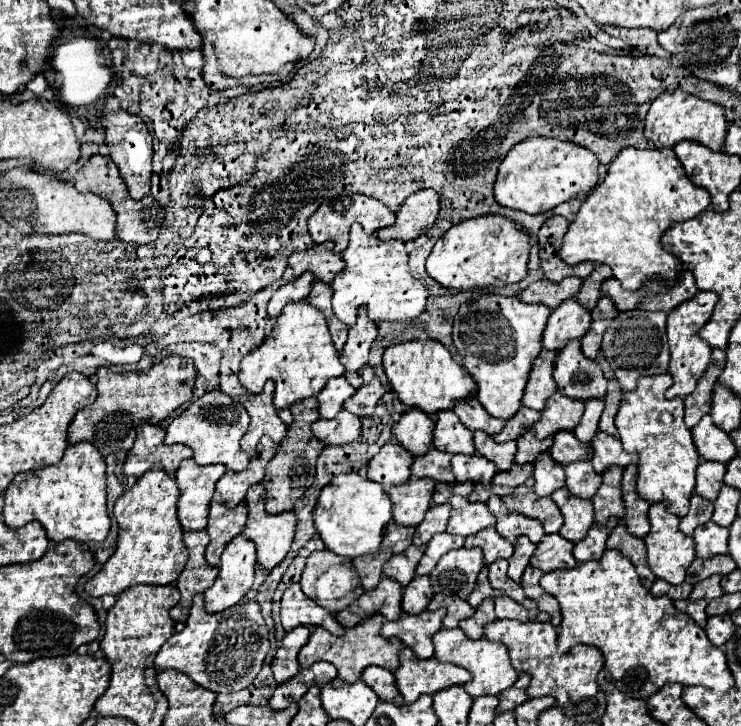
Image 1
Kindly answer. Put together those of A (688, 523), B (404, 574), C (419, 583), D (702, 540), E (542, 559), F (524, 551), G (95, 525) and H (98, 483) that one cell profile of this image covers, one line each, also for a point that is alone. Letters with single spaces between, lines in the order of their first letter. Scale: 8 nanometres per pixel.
A
B
C
D
E
F
G H

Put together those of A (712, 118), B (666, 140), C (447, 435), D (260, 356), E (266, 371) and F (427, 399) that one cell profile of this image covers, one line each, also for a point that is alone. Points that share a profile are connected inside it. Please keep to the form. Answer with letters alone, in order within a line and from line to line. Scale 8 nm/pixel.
A B
C
D E
F

